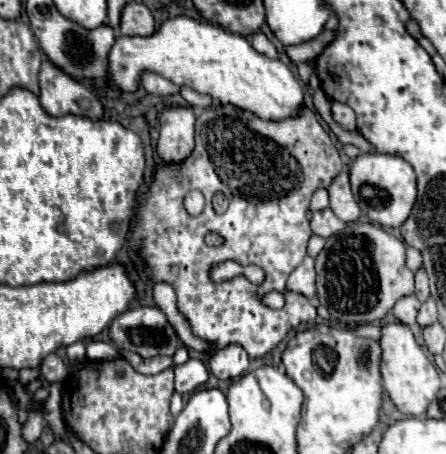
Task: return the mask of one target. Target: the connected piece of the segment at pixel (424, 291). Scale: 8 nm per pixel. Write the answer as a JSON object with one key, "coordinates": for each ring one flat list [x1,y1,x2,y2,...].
{"coordinates":[[418,269,416,271,416,293,414,293,420,301,426,301,430,297,430,291,428,291,428,275,424,269]]}

